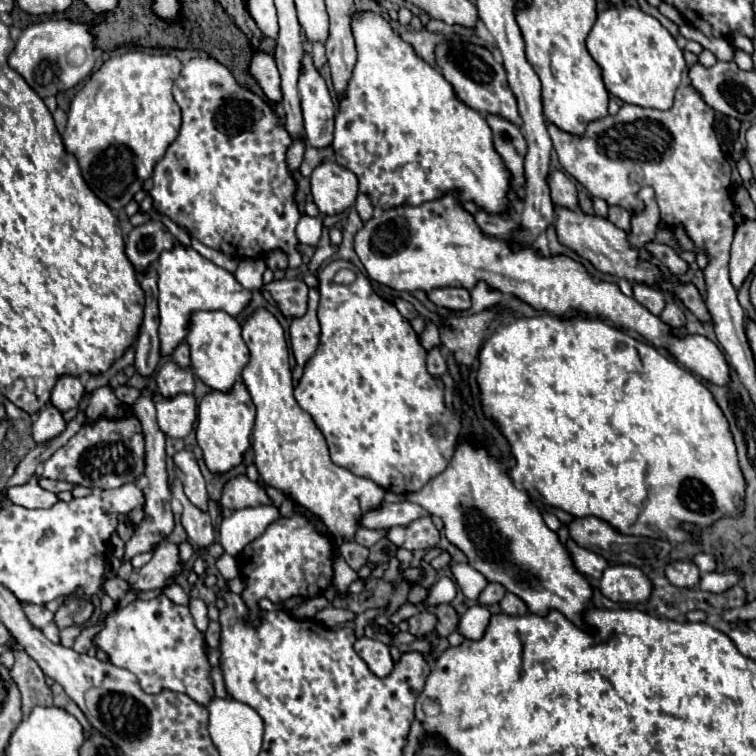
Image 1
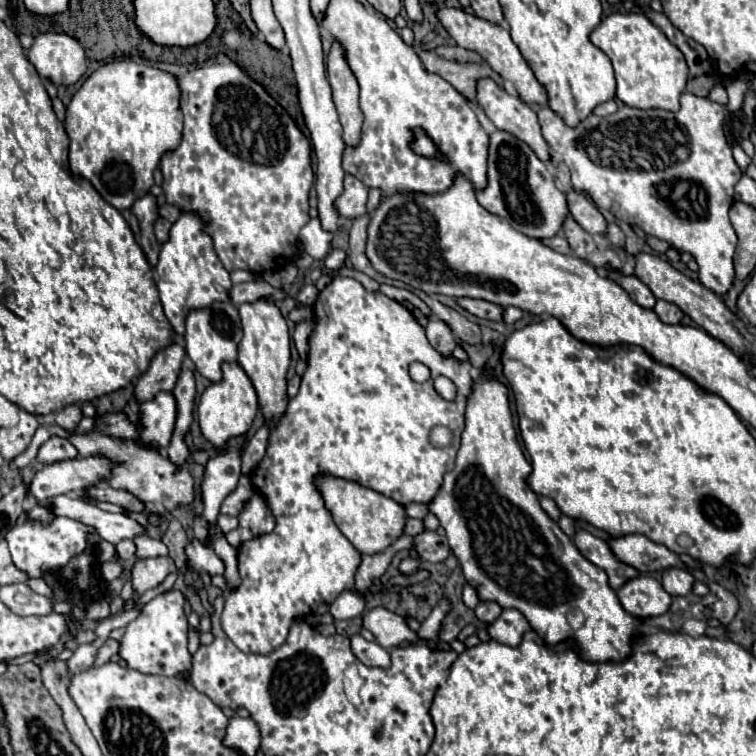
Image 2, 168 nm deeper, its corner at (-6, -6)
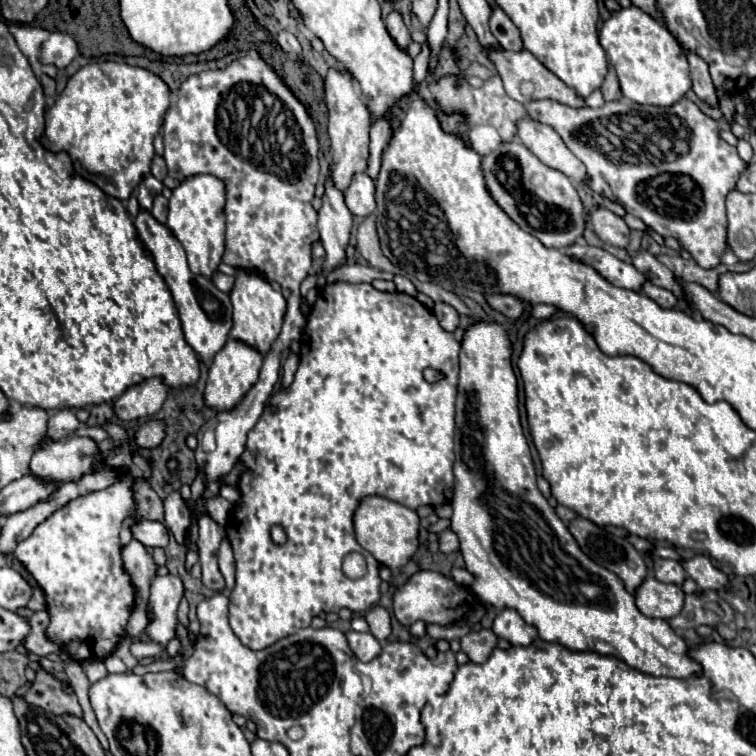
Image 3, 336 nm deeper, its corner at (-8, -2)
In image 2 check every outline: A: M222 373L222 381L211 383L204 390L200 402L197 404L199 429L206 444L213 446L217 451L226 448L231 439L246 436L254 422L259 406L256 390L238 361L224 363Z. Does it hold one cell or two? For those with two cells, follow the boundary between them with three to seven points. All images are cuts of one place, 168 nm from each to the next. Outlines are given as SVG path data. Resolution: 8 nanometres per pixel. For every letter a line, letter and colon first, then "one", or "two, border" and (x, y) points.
A: one

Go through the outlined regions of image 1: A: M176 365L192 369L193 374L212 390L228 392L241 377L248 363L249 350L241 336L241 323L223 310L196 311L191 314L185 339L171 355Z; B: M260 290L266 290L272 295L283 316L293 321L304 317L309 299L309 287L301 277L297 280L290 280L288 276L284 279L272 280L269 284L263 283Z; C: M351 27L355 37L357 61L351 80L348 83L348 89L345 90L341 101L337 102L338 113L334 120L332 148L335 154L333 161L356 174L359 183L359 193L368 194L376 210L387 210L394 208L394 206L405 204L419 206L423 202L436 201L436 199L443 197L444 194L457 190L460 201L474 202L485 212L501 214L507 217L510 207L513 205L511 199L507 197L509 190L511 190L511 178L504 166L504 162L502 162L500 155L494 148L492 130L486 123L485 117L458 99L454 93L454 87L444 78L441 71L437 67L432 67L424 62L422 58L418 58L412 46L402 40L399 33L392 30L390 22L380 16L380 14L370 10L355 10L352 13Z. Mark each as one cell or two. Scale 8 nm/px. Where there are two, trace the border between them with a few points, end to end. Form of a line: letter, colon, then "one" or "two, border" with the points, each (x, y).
A: two, border (184, 339), (189, 348), (191, 368)
B: one
C: one

